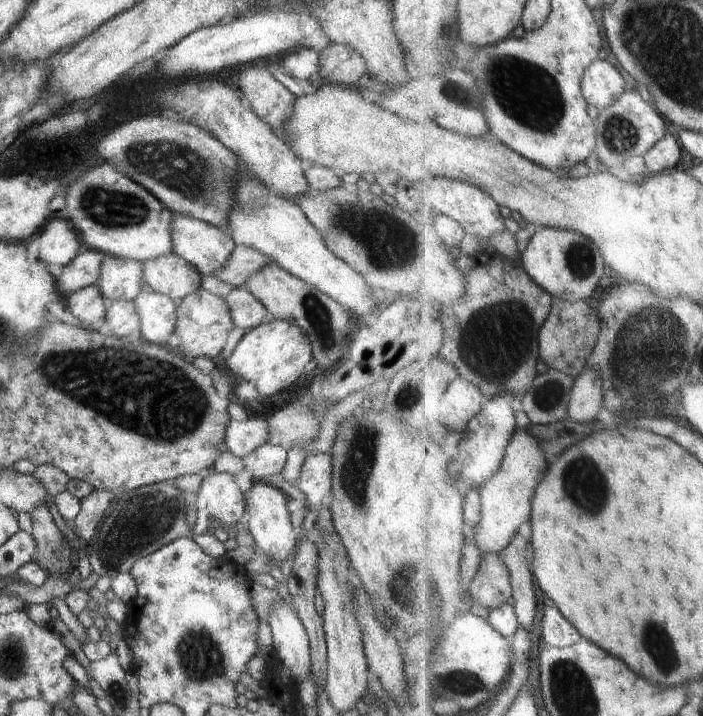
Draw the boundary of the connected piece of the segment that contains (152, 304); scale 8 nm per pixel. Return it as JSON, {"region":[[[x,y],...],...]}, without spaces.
{"region":[[[145,283],[132,302],[139,319],[141,341],[160,346],[166,344],[169,348],[175,341],[175,302],[168,296],[150,290]]]}

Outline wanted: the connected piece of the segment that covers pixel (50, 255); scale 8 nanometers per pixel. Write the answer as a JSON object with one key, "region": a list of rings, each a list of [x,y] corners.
{"region":[[[52,220],[40,231],[39,260],[46,265],[67,266],[83,249],[68,220]]]}

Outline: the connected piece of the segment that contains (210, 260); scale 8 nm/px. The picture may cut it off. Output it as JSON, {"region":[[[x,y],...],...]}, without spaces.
{"region":[[[171,214],[170,239],[172,251],[188,262],[200,276],[213,276],[230,257],[236,244],[222,230],[189,215]]]}

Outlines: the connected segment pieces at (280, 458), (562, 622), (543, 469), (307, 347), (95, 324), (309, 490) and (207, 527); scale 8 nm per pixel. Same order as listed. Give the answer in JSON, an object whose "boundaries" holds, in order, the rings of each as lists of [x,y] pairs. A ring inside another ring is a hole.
{"boundaries":[[[[265,443],[244,458],[244,465],[256,481],[267,482],[284,474],[288,452],[283,447]]],[[[554,606],[545,610],[542,626],[542,642],[550,647],[574,646],[582,638],[578,628],[560,612],[560,608]]],[[[528,428],[518,429],[506,454],[502,470],[480,490],[484,510],[482,510],[482,522],[474,530],[480,548],[486,555],[493,551],[500,556],[501,552],[512,544],[518,530],[532,520],[532,500],[536,496],[538,486],[544,482],[551,465],[538,438],[530,433]]],[[[276,319],[246,331],[235,350],[226,359],[226,366],[236,378],[254,382],[259,394],[272,396],[291,387],[304,374],[306,364],[313,359],[312,354],[310,340],[304,331],[290,320]]],[[[96,286],[85,287],[64,299],[63,307],[69,311],[84,328],[98,331],[105,323],[108,302],[103,300]]],[[[328,454],[307,456],[300,476],[293,485],[306,495],[308,508],[314,512],[331,501],[331,457]]],[[[228,473],[209,475],[193,498],[198,509],[194,534],[210,533],[215,524],[234,531],[246,510],[246,500],[234,477]]]]}

